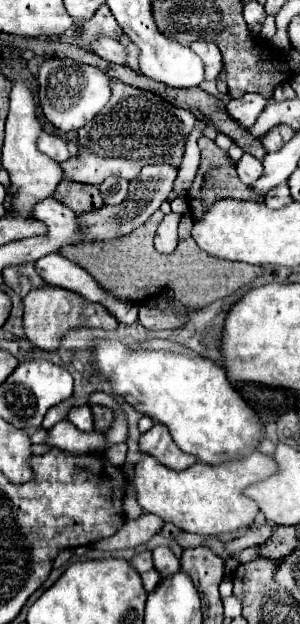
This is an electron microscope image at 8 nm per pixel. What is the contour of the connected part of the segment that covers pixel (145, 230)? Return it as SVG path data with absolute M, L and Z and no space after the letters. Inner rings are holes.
M156 210L146 224L138 226L134 232L122 236L120 240L70 244L60 248L58 252L70 262L84 268L100 284L100 288L104 288L114 298L140 304L152 300L154 296L160 296L162 292L166 292L164 288L170 288L174 292L174 300L182 304L186 310L202 310L210 306L214 300L230 296L238 288L262 276L264 270L260 266L214 258L200 250L200 246L192 238L178 240L178 246L172 254L158 254L154 250L154 234L162 218L162 210Z

